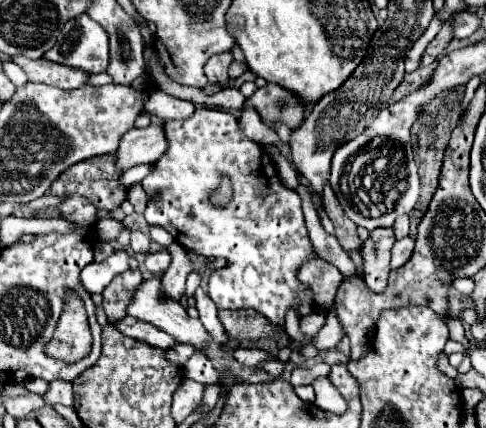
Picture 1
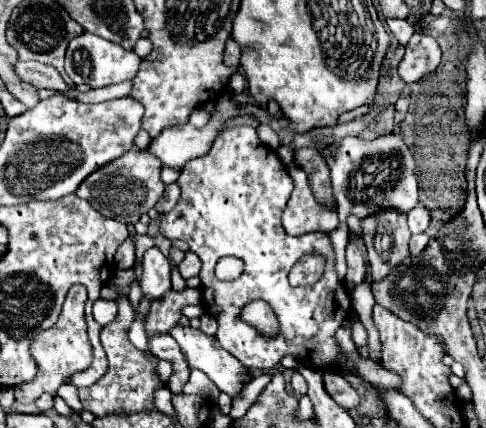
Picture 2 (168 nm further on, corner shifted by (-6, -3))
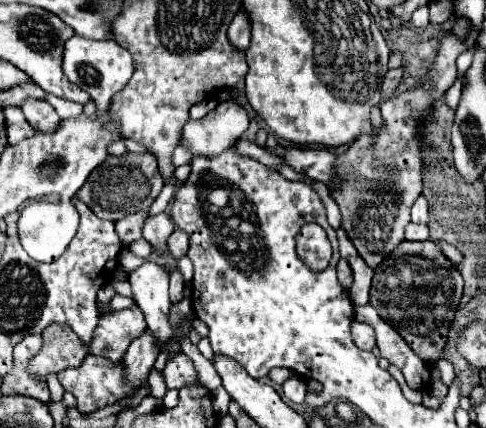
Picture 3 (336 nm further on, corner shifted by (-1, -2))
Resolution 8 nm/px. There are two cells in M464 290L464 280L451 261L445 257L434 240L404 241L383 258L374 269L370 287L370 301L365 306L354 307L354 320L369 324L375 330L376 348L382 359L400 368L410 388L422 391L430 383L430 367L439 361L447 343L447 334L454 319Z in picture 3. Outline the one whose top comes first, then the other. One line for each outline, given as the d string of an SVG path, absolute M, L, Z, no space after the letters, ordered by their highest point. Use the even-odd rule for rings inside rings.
M434 240L404 241L374 269L371 307L429 367L439 361L464 290L464 280Z
M371 304L354 307L354 320L369 324L375 330L376 348L382 359L389 360L391 366L400 368L410 388L422 391L430 383L430 367L401 338L396 330L384 322Z

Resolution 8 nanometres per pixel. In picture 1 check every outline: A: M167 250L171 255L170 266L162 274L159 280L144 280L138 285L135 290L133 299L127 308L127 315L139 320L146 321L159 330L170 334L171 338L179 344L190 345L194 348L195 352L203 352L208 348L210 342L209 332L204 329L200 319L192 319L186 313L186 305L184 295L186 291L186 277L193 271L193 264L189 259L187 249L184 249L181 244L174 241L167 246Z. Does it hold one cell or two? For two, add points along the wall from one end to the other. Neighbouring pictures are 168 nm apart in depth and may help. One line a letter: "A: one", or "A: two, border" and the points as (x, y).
A: two, border (159, 280), (160, 293), (165, 298), (181, 301)

